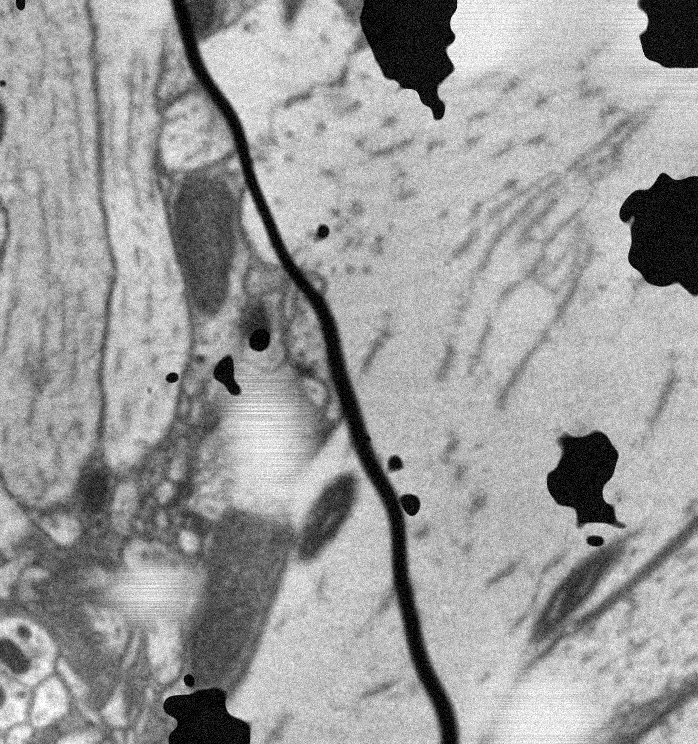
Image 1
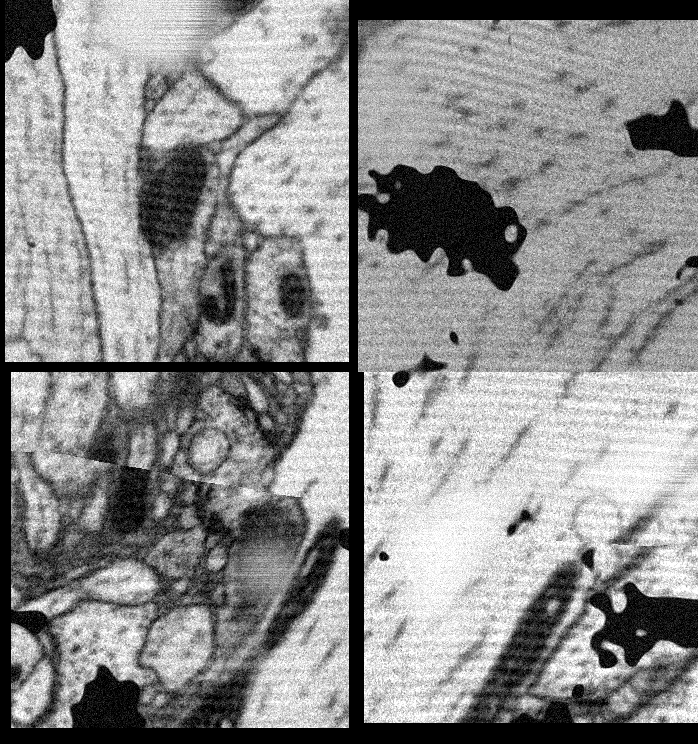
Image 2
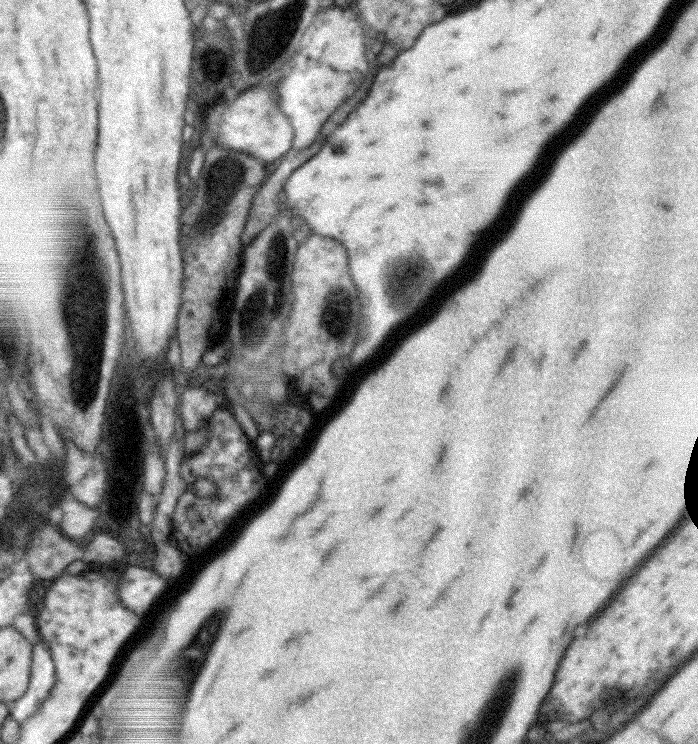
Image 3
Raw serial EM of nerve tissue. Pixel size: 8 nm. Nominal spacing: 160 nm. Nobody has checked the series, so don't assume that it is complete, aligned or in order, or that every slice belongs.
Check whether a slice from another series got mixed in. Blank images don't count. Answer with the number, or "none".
none

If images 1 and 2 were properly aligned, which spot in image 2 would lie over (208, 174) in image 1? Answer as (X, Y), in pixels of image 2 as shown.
(178, 167)

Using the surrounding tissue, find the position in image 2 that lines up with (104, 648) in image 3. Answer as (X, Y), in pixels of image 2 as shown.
(102, 633)

